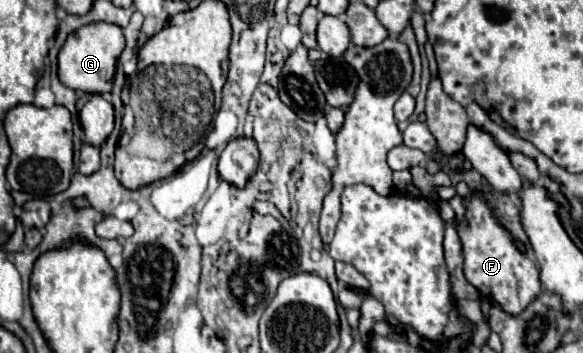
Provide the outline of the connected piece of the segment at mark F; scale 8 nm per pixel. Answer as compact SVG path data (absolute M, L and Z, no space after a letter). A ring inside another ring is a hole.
M472 192L470 198L462 198L462 206L466 210L466 224L458 216L454 218L454 224L462 242L466 280L506 312L522 312L530 304L530 300L534 300L542 292L538 266L514 244L512 234L498 220L496 208L486 192Z

